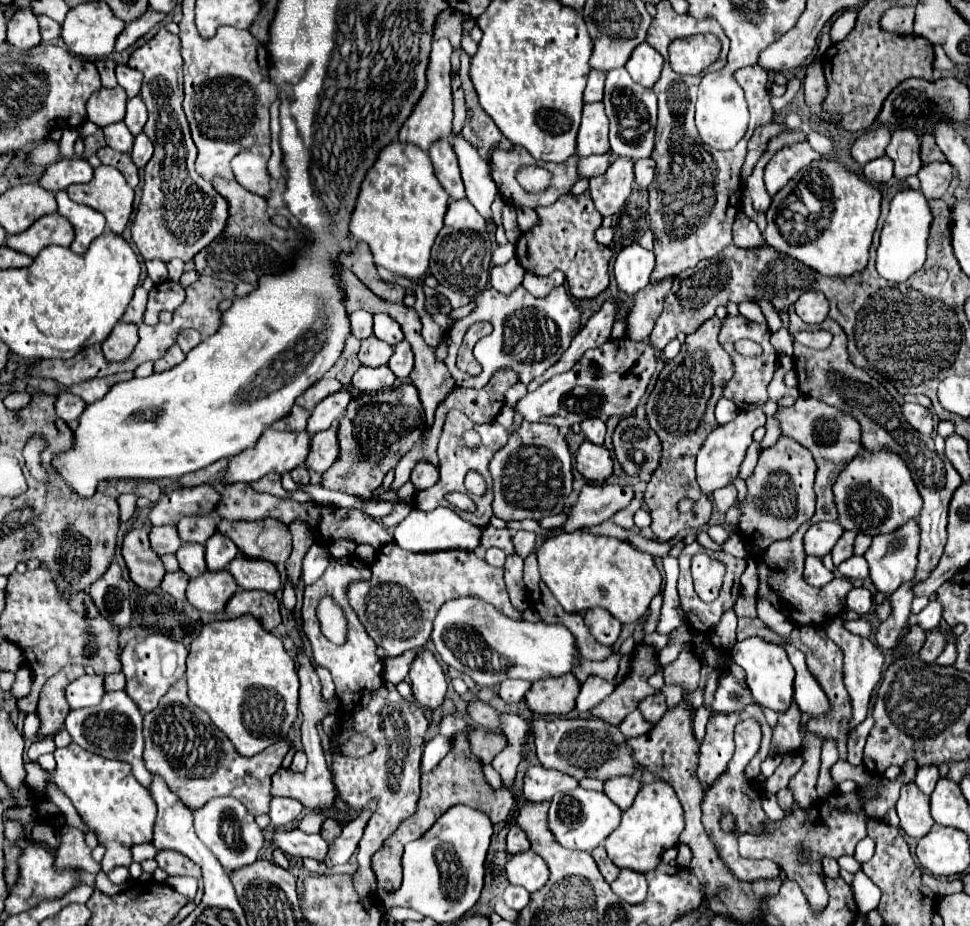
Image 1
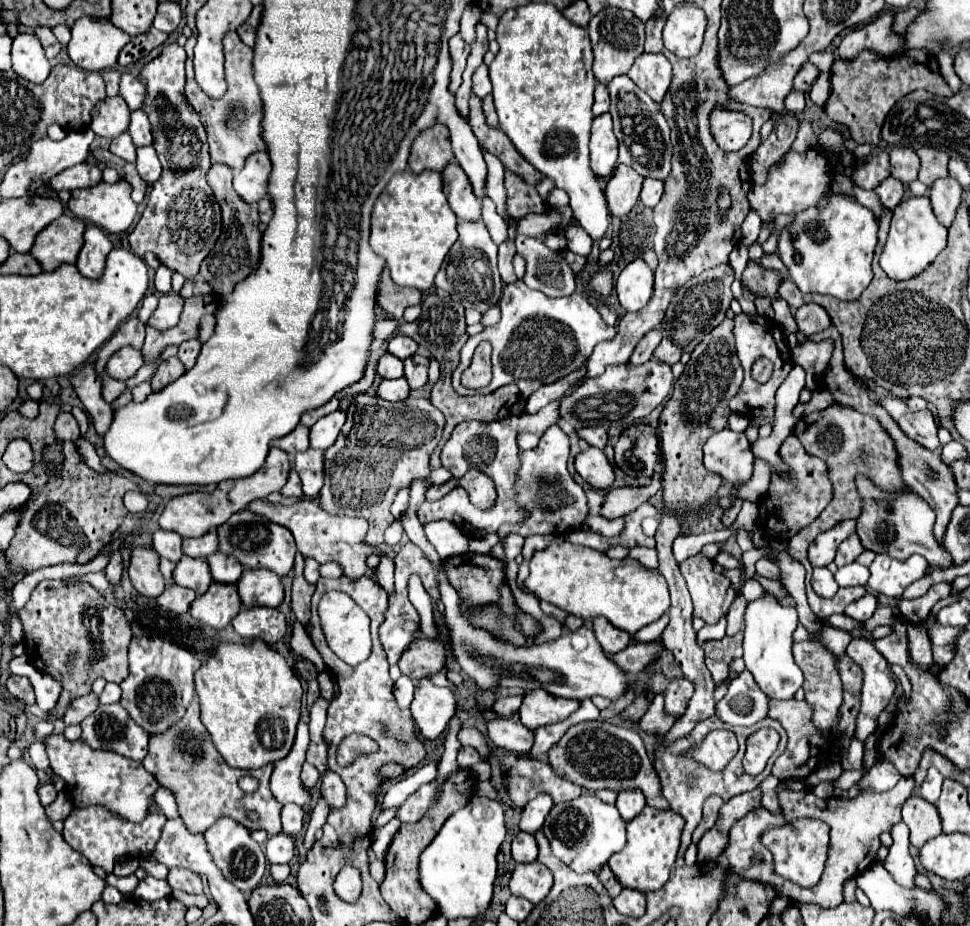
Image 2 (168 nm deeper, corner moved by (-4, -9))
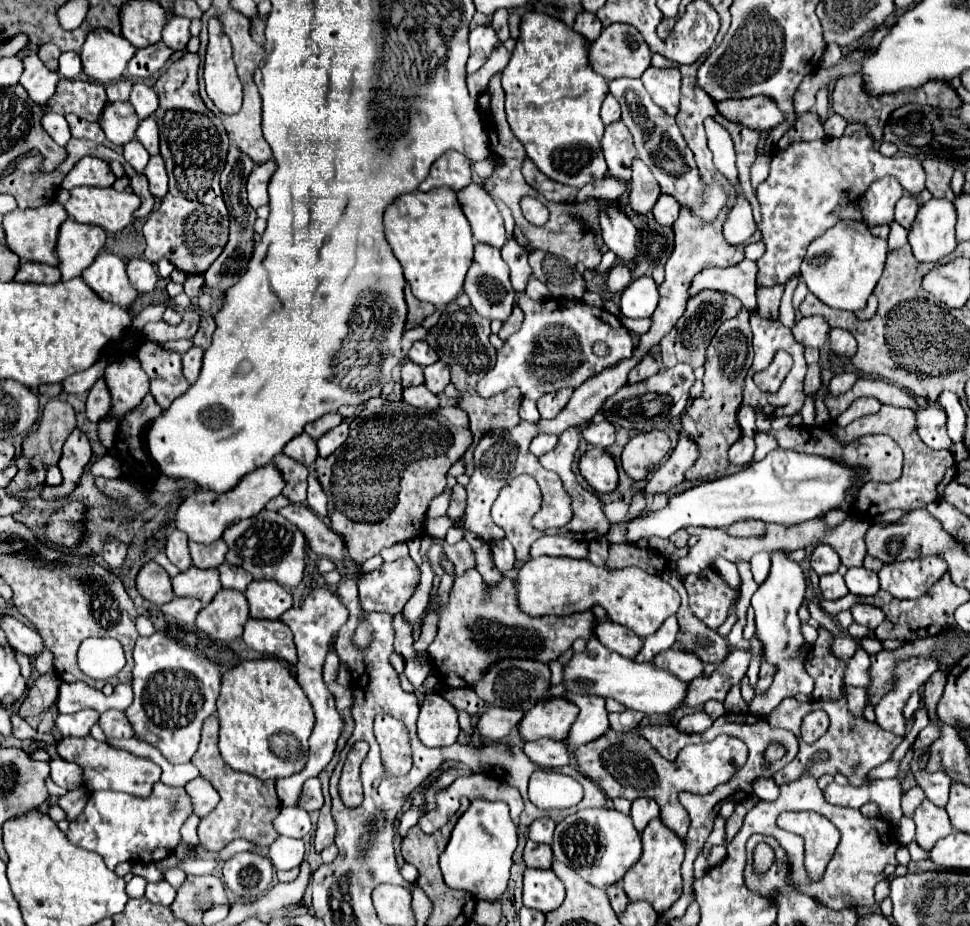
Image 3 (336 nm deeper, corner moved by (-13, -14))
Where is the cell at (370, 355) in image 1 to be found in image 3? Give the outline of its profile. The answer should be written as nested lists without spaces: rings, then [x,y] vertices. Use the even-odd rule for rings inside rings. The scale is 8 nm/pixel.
[[[415,362],[403,364],[403,368],[401,368],[401,382],[403,382],[405,388],[407,386],[419,386],[419,384],[423,384],[425,382],[423,368],[419,364],[415,364]]]

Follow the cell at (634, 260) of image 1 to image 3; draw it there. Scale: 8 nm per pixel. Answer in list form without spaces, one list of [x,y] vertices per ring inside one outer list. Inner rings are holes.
[[[649,276],[633,280],[621,294],[621,314],[625,318],[649,318],[657,308],[657,284]]]

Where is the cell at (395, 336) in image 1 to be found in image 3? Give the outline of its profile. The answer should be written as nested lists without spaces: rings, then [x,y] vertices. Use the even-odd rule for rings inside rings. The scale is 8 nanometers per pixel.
[[[415,342],[415,344],[409,348],[407,356],[409,356],[411,362],[421,364],[421,366],[429,366],[429,364],[433,364],[433,362],[439,360],[437,352],[435,352],[427,342]]]

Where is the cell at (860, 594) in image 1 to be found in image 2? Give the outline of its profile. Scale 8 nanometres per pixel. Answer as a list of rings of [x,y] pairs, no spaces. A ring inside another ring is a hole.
[[[866,595],[866,597],[860,597],[856,601],[852,601],[848,607],[846,607],[846,615],[856,619],[856,621],[868,621],[876,609],[876,597],[874,595]]]

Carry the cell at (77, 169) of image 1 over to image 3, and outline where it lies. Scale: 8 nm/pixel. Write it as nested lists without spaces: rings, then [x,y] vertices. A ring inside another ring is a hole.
[[[85,156],[81,158],[73,170],[65,176],[63,180],[63,188],[71,190],[77,186],[97,186],[97,188],[109,188],[113,186],[113,182],[117,180],[117,176],[111,172],[109,162],[101,160],[101,158],[93,158],[93,156]]]

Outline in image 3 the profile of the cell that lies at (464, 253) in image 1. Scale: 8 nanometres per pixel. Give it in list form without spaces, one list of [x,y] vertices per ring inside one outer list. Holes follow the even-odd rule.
[[[481,242],[475,244],[475,258],[473,258],[473,264],[467,272],[463,290],[471,298],[473,308],[481,316],[491,318],[491,320],[501,320],[501,322],[505,322],[511,316],[511,310],[515,304],[515,290],[511,288],[511,282],[509,282],[509,268],[503,262],[501,252],[497,248],[491,248]]]

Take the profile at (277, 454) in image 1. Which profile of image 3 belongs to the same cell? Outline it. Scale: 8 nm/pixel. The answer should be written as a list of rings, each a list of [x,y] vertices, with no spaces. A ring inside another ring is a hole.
[[[267,464],[267,468],[257,468],[255,472],[249,472],[249,476],[243,476],[243,480],[239,480],[239,484],[231,488],[231,492],[223,492],[223,494],[215,494],[209,490],[193,492],[177,510],[175,516],[177,530],[185,532],[193,542],[211,544],[219,540],[225,528],[229,528],[231,524],[259,514],[271,498],[281,494],[281,490],[283,490],[283,478],[279,470],[273,464]]]

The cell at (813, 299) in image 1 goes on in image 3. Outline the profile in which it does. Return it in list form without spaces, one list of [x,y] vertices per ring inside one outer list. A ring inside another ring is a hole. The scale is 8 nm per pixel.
[[[821,316],[801,318],[801,320],[795,322],[795,326],[793,326],[793,336],[795,336],[795,340],[801,342],[803,346],[821,348],[821,346],[827,342],[827,336],[829,336],[829,324],[827,324]]]

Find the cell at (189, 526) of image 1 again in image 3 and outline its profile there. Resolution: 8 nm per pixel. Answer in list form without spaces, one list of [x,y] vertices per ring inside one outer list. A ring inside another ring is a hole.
[[[217,540],[215,544],[197,544],[189,542],[193,566],[197,568],[217,568],[219,564],[225,562],[227,554],[227,544],[223,540]]]

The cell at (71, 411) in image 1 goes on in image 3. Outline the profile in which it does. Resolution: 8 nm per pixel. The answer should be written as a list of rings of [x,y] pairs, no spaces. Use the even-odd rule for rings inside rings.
[[[75,430],[65,446],[63,446],[63,456],[59,460],[59,468],[63,474],[63,482],[59,486],[47,486],[41,496],[45,500],[63,500],[67,496],[73,494],[73,490],[77,488],[77,482],[81,480],[81,474],[85,470],[85,466],[91,460],[91,448],[89,448],[89,440]]]

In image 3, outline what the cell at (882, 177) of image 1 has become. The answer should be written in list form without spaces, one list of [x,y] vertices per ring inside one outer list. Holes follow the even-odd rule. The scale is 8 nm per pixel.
[[[903,196],[897,206],[895,206],[895,220],[903,226],[903,228],[911,228],[915,216],[917,216],[917,210],[919,210],[919,204],[913,196]]]

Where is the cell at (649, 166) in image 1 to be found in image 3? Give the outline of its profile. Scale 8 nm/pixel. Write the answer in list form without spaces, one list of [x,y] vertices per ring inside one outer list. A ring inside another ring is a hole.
[[[661,194],[661,198],[657,200],[657,204],[653,208],[653,216],[661,226],[671,226],[677,220],[679,210],[681,210],[681,206],[673,196]]]

